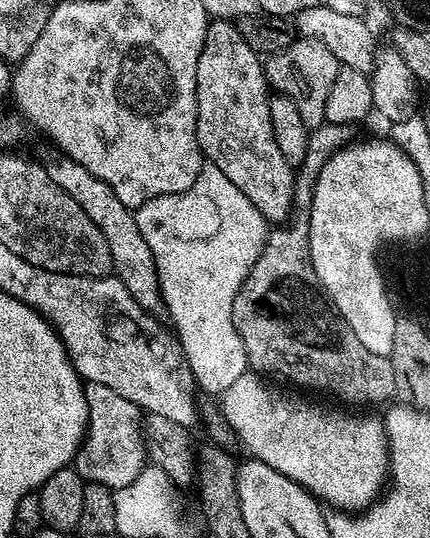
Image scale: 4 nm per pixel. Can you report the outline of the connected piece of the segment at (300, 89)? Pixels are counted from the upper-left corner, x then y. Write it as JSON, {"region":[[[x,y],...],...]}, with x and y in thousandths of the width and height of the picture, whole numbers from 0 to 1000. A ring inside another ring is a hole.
{"region":[[[684,71],[681,82],[649,99],[623,104],[612,117],[619,149],[642,175],[677,188],[686,203],[695,203],[695,217],[705,217],[705,232],[721,240],[747,234],[756,227],[760,203],[760,173],[779,158],[779,143],[788,119],[770,93],[737,72]]]}

